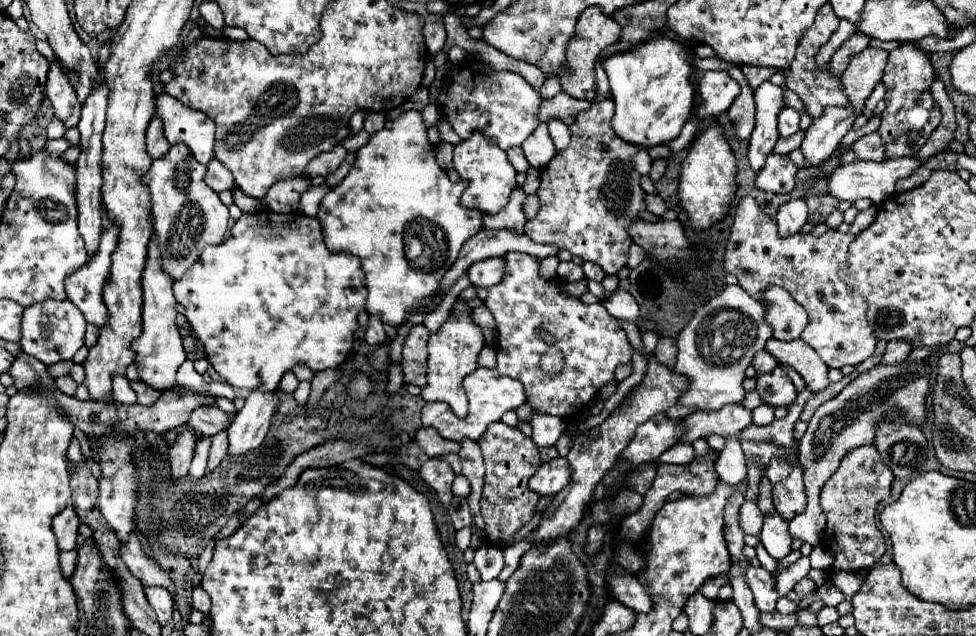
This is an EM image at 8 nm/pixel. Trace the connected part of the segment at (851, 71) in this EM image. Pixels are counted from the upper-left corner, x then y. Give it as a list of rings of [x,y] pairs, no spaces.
[[[871,46],[851,58],[841,80],[845,92],[849,94],[849,102],[855,114],[863,114],[867,98],[871,96],[875,84],[881,82],[885,64],[887,64],[887,52]]]

